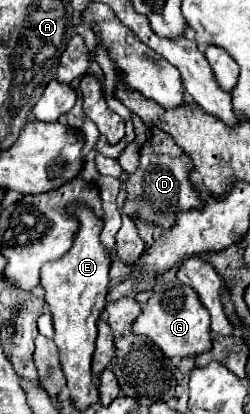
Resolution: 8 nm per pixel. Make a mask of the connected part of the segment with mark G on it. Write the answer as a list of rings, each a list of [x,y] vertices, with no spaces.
[[[180,282],[164,284],[158,290],[154,290],[152,298],[146,302],[146,306],[142,308],[142,314],[134,320],[132,328],[136,334],[148,336],[164,352],[164,356],[170,356],[170,358],[198,356],[212,348],[210,314],[200,304],[196,292],[192,292],[192,288]]]

